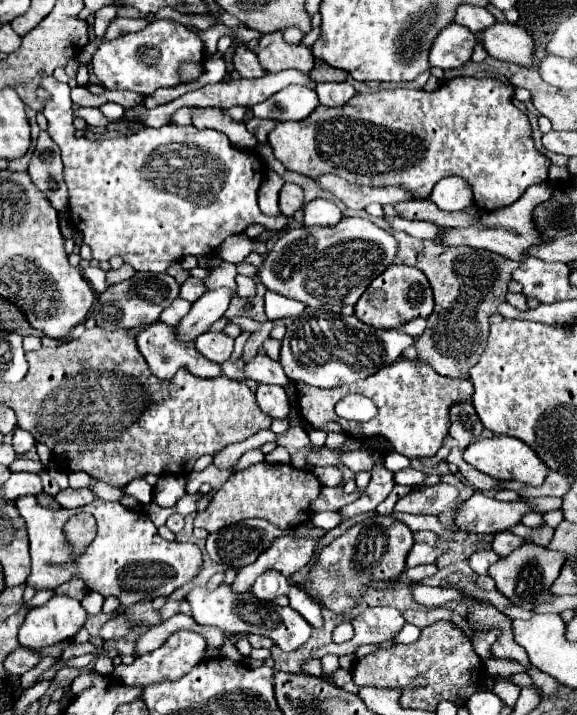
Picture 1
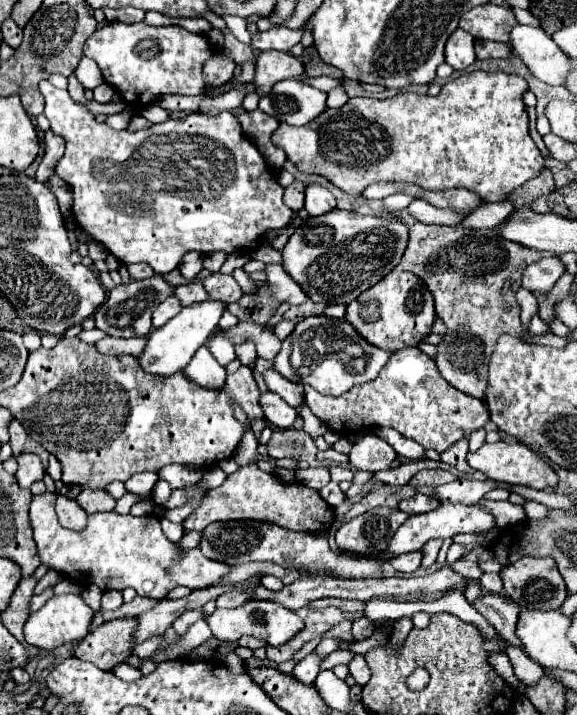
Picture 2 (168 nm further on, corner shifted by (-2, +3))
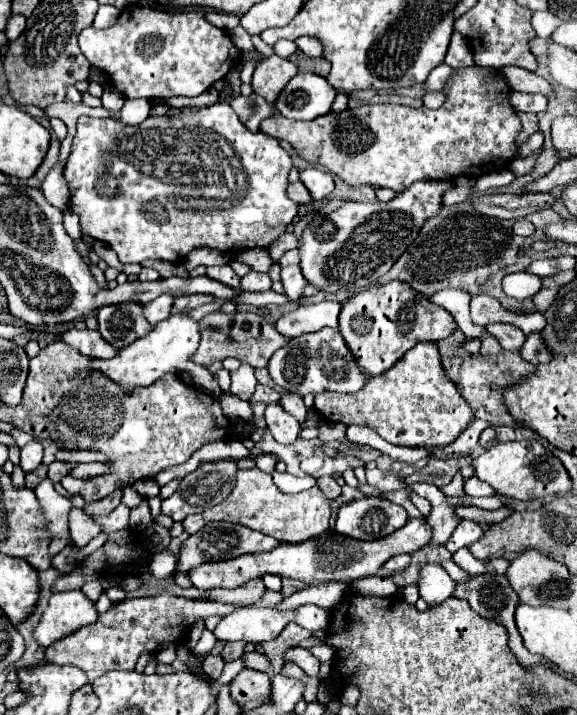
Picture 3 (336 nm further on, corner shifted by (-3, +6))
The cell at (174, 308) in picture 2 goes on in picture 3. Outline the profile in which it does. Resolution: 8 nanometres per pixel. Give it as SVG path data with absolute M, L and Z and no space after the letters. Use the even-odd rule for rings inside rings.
M168 294L158 296L156 300L152 300L152 302L148 302L148 304L144 306L144 318L146 318L152 326L158 324L158 322L162 322L162 320L166 320L166 318L172 314L172 302L174 302L174 298L168 296Z

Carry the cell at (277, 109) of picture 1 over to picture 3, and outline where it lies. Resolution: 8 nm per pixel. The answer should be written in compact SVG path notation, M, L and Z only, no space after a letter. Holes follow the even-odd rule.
M296 74L278 94L274 108L290 120L314 120L330 112L336 90L318 74Z

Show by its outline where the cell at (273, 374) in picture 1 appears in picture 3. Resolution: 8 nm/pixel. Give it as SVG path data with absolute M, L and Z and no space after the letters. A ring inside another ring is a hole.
M284 392L282 398L280 398L280 404L282 404L282 408L286 412L290 412L292 416L296 416L298 422L304 422L304 418L306 418L306 406L304 406L302 396L292 394L292 392Z

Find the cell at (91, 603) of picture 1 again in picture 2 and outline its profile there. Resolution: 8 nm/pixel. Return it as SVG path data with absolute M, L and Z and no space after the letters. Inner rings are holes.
M89 585L89 587L85 587L85 591L83 591L83 599L85 599L85 603L93 609L93 611L99 611L99 607L101 607L101 595L103 595L103 591L97 587L97 585Z

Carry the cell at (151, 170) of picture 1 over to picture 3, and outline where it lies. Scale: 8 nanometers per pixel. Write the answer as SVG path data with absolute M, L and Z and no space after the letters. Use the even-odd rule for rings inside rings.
M218 102L206 108L182 108L174 116L148 116L140 126L124 126L118 118L90 118L80 116L76 124L76 134L72 140L72 152L64 166L64 176L70 186L70 210L80 216L82 234L92 236L94 240L100 240L108 244L120 258L120 262L132 262L142 264L144 260L168 260L168 262L180 262L186 258L188 252L194 248L214 248L220 252L240 252L248 248L268 248L280 234L286 232L286 226L294 220L298 214L298 204L286 198L288 188L288 172L292 168L292 160L288 152L278 144L276 138L266 136L262 132L252 134L236 116L236 112L226 102ZM120 136L126 136L126 140L118 142ZM134 142L134 146L130 146ZM128 144L128 146L126 146ZM128 150L128 152L126 152Z

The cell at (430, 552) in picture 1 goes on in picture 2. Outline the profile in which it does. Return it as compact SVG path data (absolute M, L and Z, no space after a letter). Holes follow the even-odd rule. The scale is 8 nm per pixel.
M407 553L391 559L391 567L401 573L413 573L421 567L421 553Z

